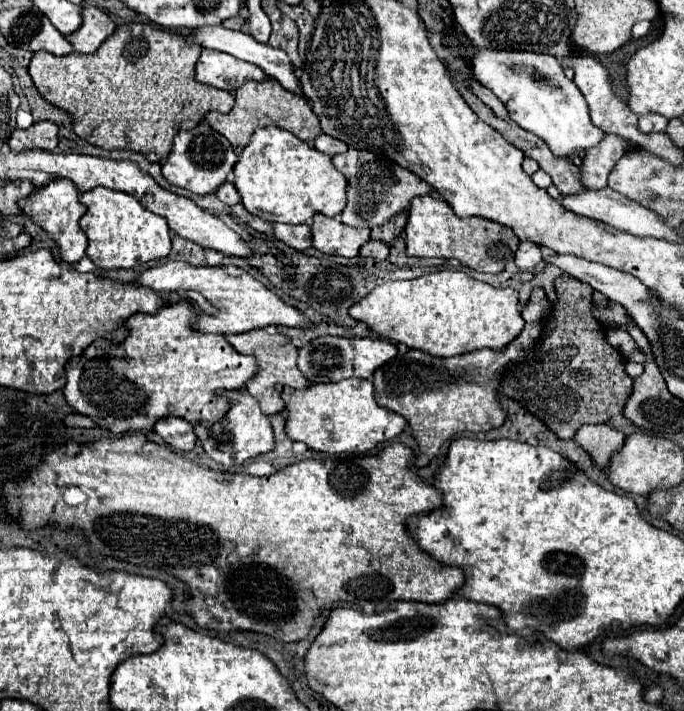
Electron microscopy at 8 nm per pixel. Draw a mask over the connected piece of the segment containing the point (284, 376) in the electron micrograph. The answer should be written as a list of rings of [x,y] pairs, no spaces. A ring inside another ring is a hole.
[[[255,329],[255,331],[249,331],[249,333],[239,333],[239,335],[225,335],[225,339],[237,349],[237,353],[241,355],[253,355],[257,359],[257,373],[251,381],[245,383],[245,389],[249,395],[253,395],[259,405],[261,405],[261,411],[265,415],[275,415],[279,413],[281,409],[285,409],[285,403],[281,401],[279,393],[275,391],[275,385],[277,383],[283,383],[283,385],[289,385],[289,387],[295,387],[295,389],[305,389],[309,385],[309,381],[305,377],[301,377],[301,371],[297,369],[295,361],[297,361],[297,347],[291,345],[289,337],[281,335],[281,333],[273,333],[269,329]]]

